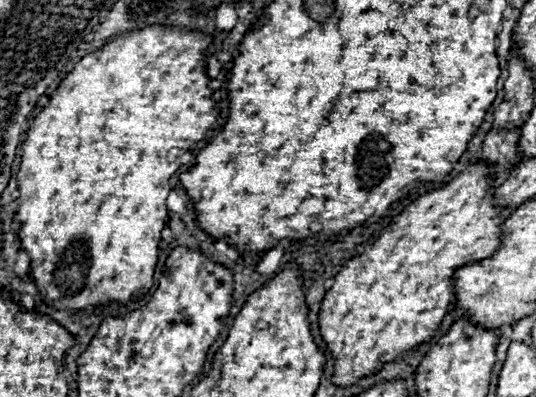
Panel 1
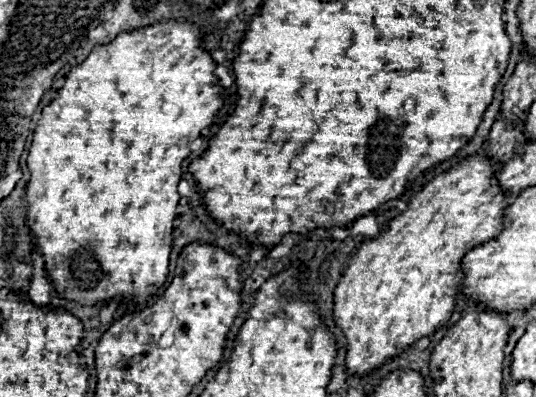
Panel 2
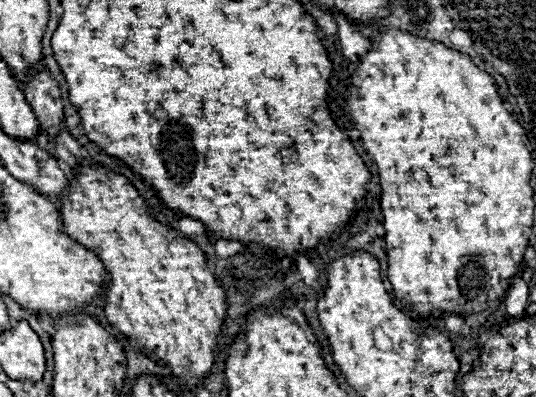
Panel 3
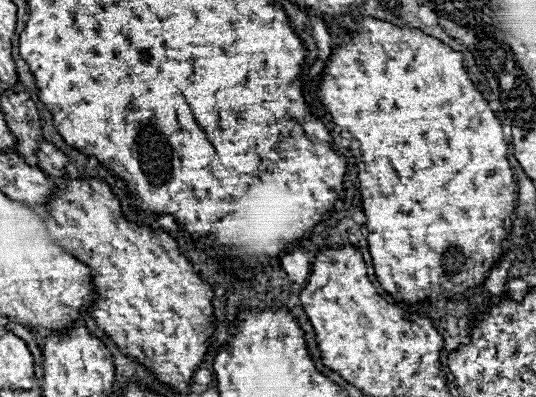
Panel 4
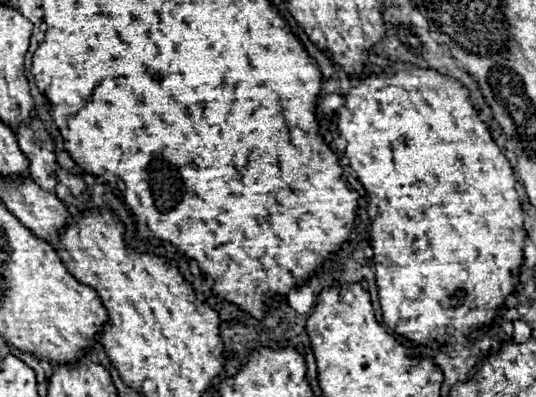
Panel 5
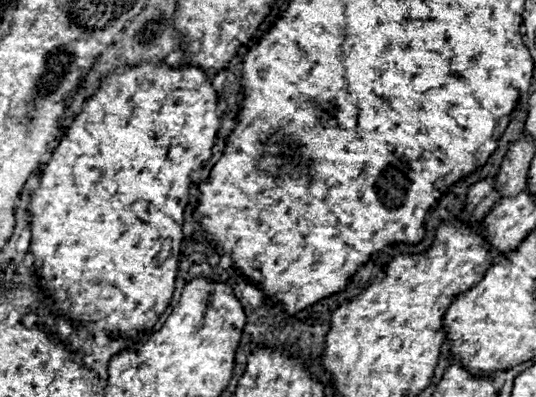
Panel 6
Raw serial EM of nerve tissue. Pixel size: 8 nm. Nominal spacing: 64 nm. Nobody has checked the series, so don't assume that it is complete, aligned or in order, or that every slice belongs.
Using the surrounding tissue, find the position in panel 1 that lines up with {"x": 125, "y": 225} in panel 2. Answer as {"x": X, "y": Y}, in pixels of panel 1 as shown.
{"x": 110, "y": 238}

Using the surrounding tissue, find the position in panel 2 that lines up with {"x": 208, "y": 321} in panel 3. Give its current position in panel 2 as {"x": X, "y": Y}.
{"x": 346, "y": 323}

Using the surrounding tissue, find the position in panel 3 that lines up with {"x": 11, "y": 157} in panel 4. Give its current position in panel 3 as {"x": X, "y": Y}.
{"x": 38, "y": 155}

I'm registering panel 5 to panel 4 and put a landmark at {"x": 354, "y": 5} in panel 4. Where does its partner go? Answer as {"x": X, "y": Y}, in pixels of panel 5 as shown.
{"x": 368, "y": 35}

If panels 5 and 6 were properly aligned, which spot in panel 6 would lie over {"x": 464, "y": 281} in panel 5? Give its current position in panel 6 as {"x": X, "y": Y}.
{"x": 92, "y": 263}

